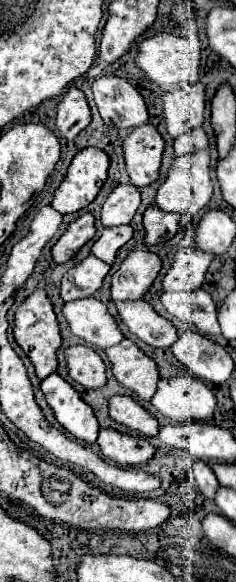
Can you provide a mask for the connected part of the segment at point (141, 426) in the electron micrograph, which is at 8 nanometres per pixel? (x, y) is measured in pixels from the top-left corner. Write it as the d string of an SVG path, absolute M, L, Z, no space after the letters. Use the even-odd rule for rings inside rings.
M114 395L108 401L108 413L116 423L126 425L128 429L134 429L138 433L144 433L148 437L158 435L158 421L132 397L128 395Z

